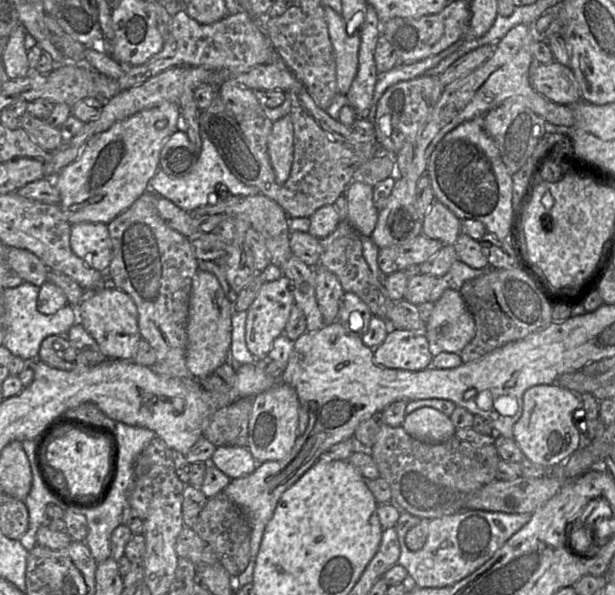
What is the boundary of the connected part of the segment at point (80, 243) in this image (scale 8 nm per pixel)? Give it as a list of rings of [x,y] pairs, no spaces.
[[[81,222],[71,225],[70,247],[95,270],[107,271],[112,259],[112,242],[107,224]]]

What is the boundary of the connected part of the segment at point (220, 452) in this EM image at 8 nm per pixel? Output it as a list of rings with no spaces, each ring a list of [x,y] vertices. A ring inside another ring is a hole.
[[[218,446],[213,453],[210,463],[216,466],[230,479],[251,474],[260,464],[254,459],[247,447]]]

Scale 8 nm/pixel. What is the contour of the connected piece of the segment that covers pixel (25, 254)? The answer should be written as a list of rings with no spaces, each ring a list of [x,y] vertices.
[[[7,247],[5,260],[9,270],[14,271],[24,282],[41,287],[48,281],[49,269],[26,249]]]

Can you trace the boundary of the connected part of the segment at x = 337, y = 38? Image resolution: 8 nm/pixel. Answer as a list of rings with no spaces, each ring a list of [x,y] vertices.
[[[324,6],[324,12],[335,53],[338,92],[345,95],[358,71],[362,25],[359,25],[357,31],[349,36],[341,14],[338,14],[329,6]]]

